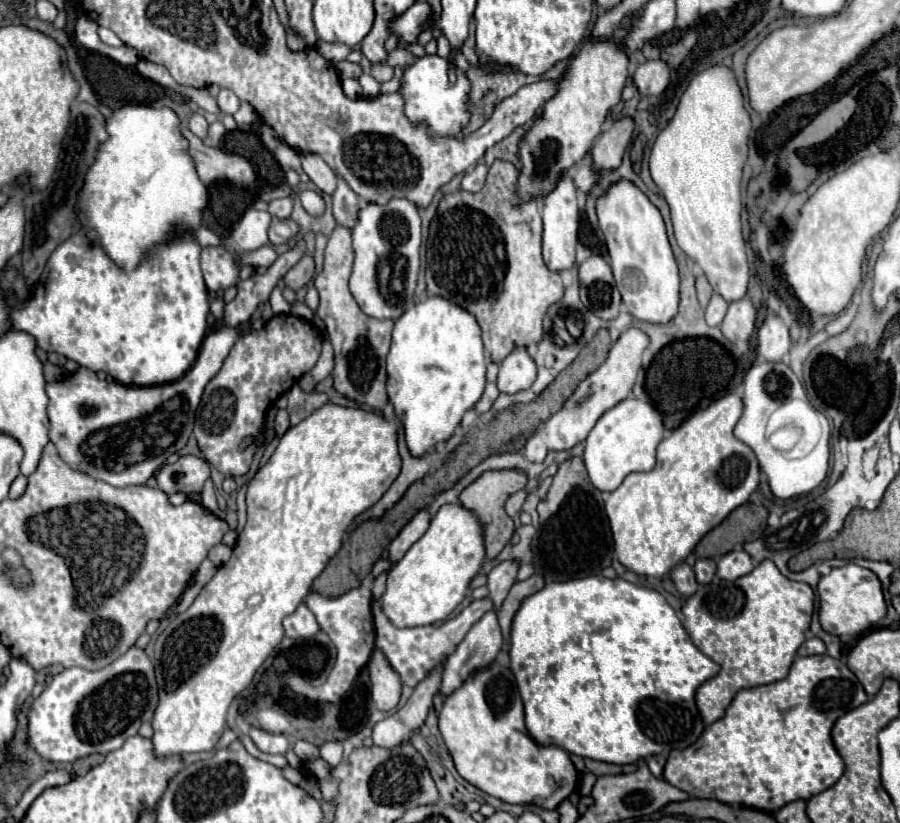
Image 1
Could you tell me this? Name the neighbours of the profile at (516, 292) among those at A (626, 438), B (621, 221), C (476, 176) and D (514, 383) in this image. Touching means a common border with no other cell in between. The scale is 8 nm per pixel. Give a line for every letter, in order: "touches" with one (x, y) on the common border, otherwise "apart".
A: apart
B: apart
C: touches (480, 189)
D: touches (511, 352)

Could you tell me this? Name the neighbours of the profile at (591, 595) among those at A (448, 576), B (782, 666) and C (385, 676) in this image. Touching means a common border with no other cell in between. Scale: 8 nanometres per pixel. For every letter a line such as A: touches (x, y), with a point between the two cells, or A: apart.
A: apart
B: touches (708, 658)
C: apart

